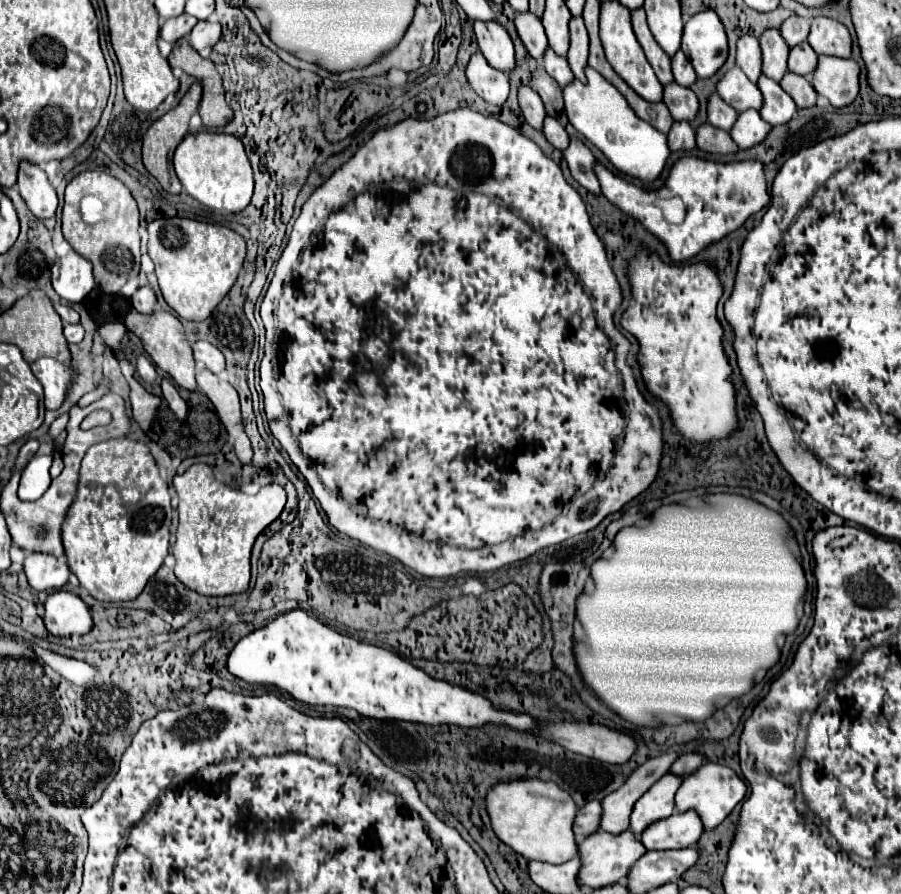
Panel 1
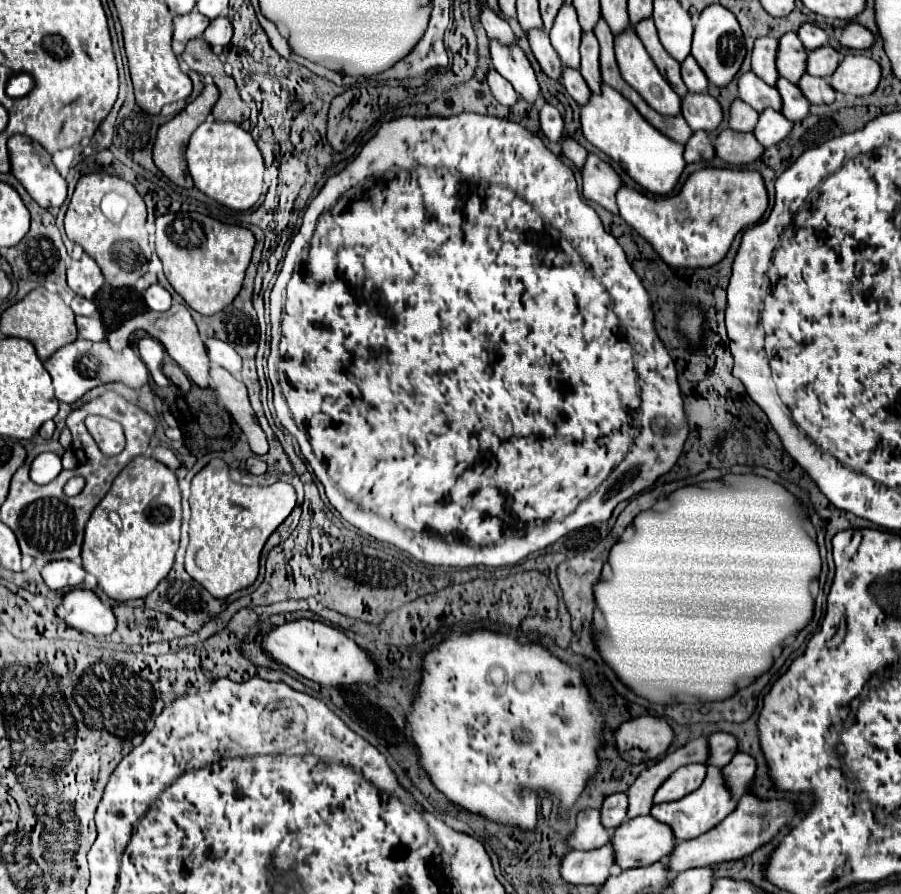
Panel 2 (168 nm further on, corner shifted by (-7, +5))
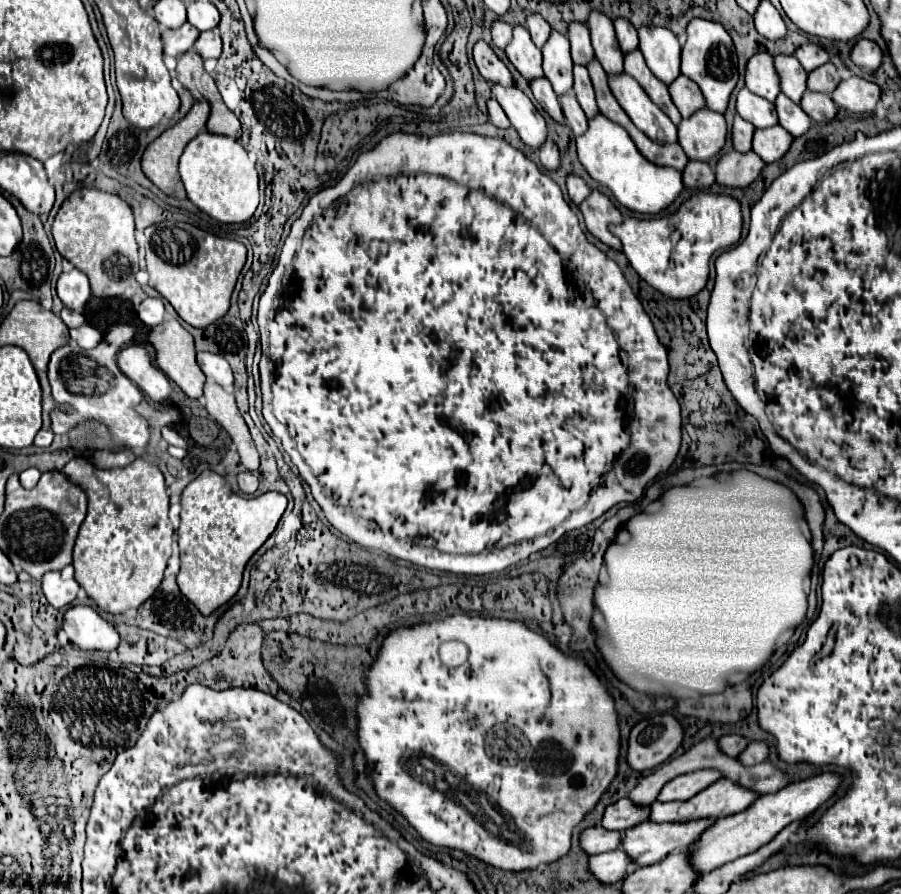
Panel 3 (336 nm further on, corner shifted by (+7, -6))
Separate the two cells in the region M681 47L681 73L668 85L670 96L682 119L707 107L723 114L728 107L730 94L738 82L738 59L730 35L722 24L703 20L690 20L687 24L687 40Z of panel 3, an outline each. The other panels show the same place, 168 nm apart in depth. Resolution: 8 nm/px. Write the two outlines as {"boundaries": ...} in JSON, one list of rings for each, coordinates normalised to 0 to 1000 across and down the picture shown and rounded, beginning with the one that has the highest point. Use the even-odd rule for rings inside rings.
{"boundaries":[[[[775,20],[766,22],[762,27],[760,47],[756,53],[756,82],[777,97],[782,120],[802,128],[820,87],[819,66],[810,39],[801,27]]],[[[757,82],[741,95],[741,100],[757,133],[765,133],[765,130],[769,130],[771,125],[777,124],[777,121],[782,120],[782,111],[777,97]]]]}

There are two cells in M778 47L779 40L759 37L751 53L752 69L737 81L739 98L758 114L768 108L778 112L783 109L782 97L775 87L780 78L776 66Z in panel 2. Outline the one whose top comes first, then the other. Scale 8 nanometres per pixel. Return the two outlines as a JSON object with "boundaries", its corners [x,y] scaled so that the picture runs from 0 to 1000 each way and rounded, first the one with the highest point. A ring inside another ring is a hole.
{"boundaries":[[[[842,41],[842,45],[838,46],[834,59],[834,79],[856,97],[860,97],[866,87],[861,74],[863,53],[865,45],[855,41]]],[[[830,79],[818,92],[820,110],[836,120],[841,128],[852,121],[863,125],[869,122],[868,109],[863,100],[851,95],[839,82]]]]}

